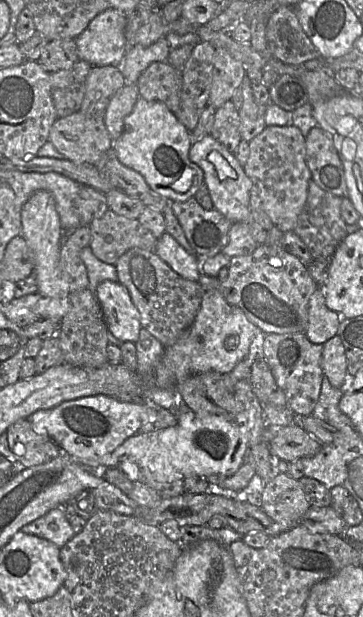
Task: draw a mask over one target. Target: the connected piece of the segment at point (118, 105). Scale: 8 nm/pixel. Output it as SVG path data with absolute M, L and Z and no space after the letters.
M125 84L111 97L104 114L104 124L113 141L121 135L124 119L139 97L136 84Z

